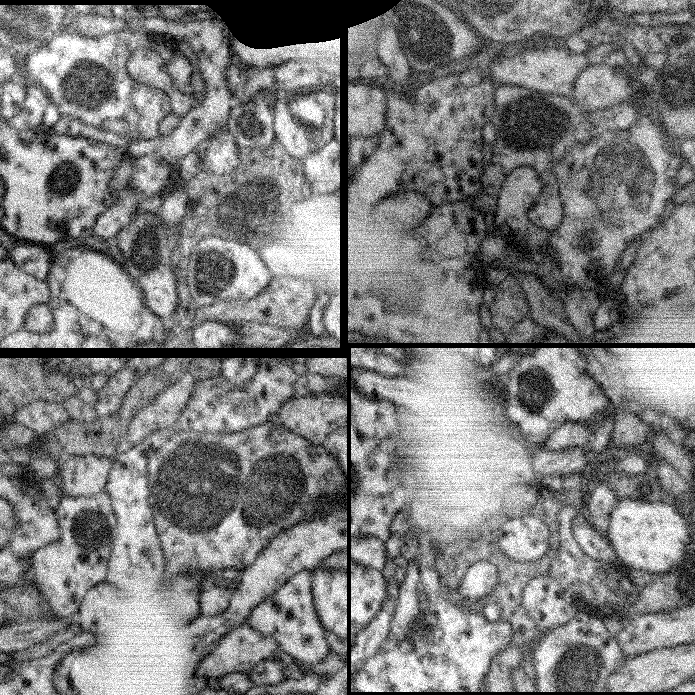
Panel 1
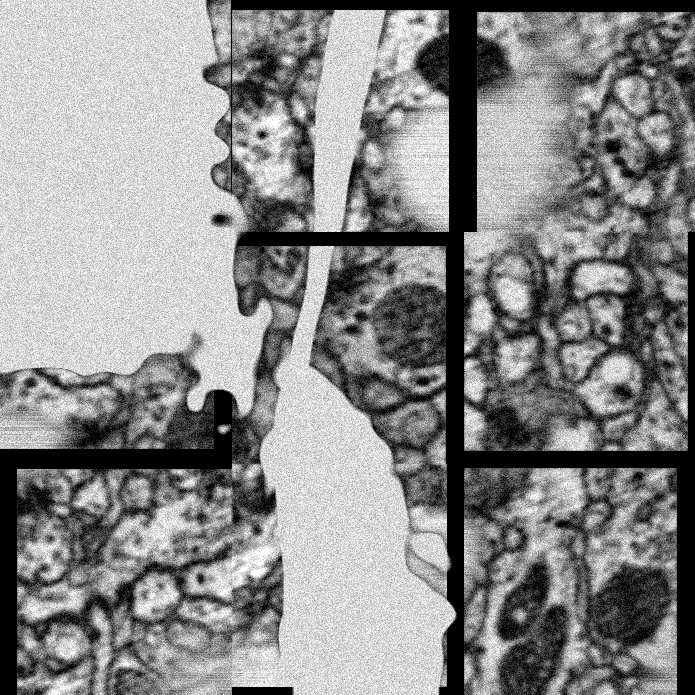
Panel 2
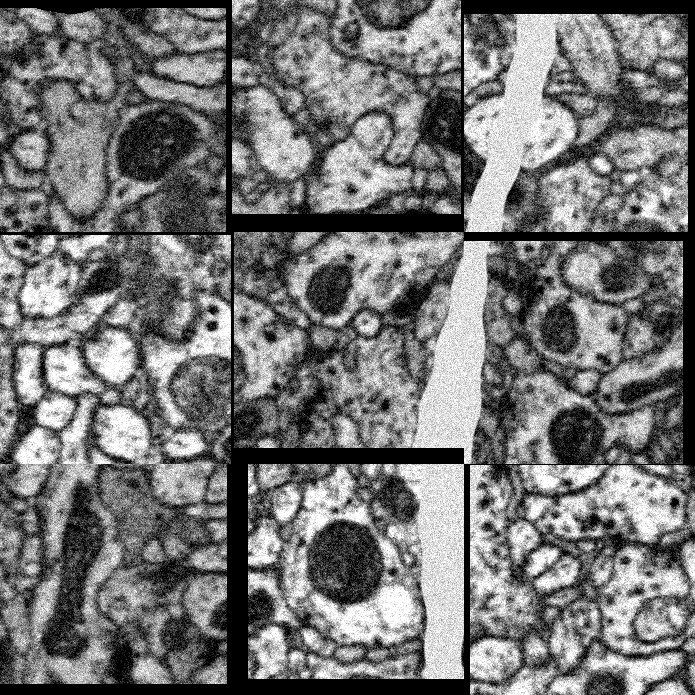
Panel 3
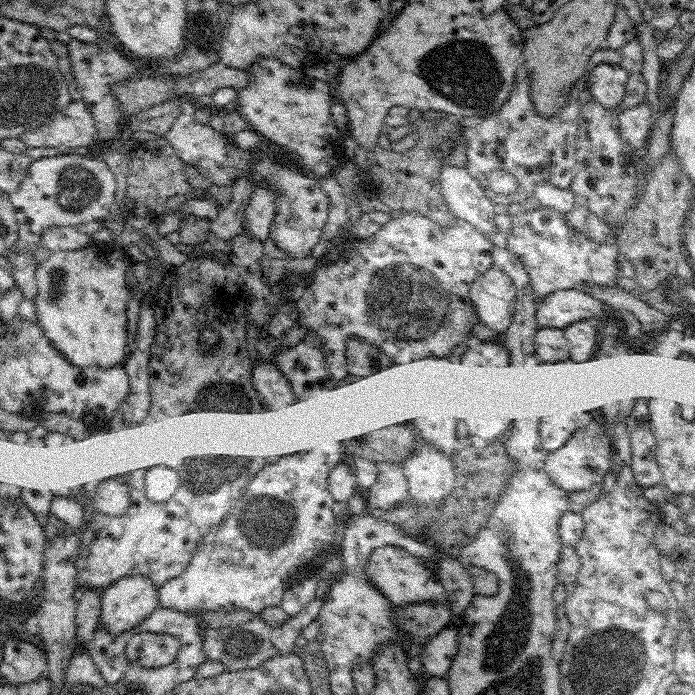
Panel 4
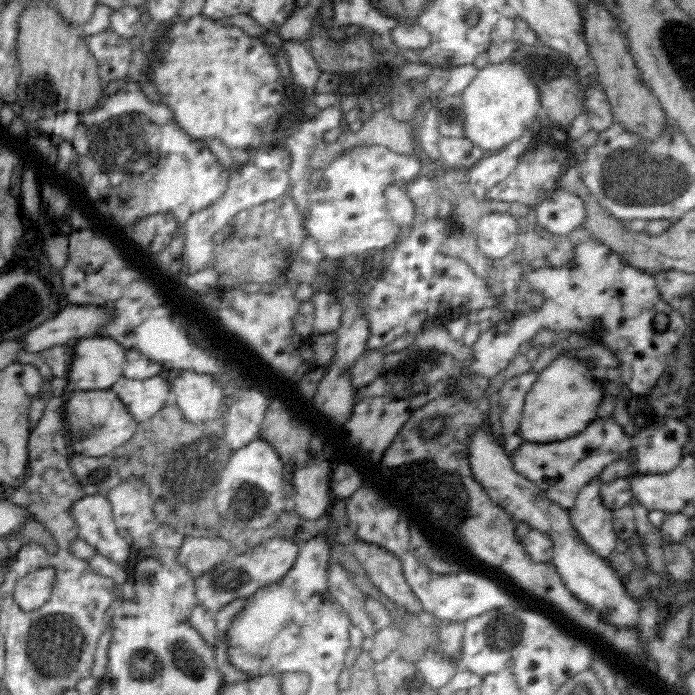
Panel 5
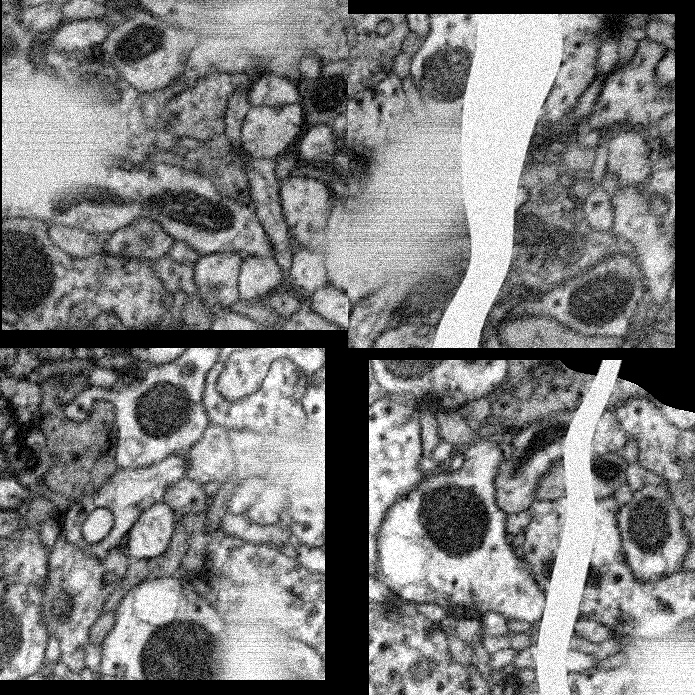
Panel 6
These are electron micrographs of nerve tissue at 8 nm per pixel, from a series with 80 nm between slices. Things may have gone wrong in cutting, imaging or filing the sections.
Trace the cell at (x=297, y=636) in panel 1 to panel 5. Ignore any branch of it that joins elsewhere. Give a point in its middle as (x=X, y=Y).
(x=560, y=468)

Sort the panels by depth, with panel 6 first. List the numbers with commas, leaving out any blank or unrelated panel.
6, 3, 4, 2, 5, 1

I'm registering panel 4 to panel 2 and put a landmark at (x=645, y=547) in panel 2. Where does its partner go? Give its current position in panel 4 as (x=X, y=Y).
(x=624, y=608)

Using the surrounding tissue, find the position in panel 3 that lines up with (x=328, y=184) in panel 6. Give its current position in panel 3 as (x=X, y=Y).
(x=153, y=414)

